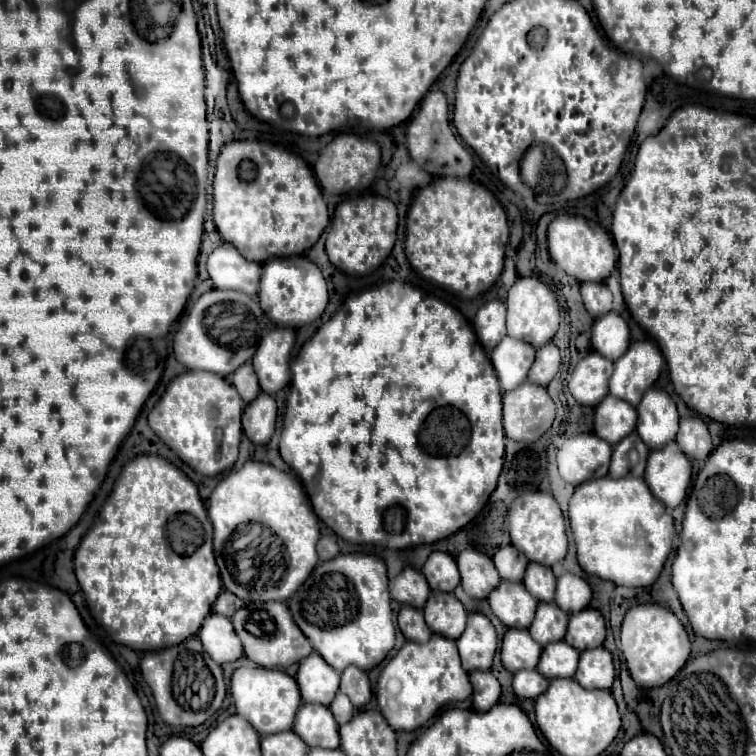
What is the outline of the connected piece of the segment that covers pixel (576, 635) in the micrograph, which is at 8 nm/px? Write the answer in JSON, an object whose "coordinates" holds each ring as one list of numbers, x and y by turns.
{"coordinates":[[583,609,569,617,565,641,577,651,601,647,605,641,605,619,597,609]]}

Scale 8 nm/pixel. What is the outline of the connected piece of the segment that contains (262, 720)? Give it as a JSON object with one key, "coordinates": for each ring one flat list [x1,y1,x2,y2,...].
{"coordinates":[[239,667,231,677,231,695,237,707,237,713,251,721,259,735,281,733,283,729,293,727,295,713,301,705,301,693,297,681,279,669,263,667]]}

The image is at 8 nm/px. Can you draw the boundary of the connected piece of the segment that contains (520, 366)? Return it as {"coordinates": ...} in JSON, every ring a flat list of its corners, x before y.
{"coordinates":[[506,334,491,351,491,363,497,371,503,391,511,391,527,381,527,371,535,359,535,347]]}

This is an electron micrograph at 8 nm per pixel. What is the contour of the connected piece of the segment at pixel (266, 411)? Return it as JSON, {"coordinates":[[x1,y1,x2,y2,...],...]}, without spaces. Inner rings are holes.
{"coordinates":[[259,393,259,397,255,397,255,401,251,401,243,411,243,431,253,443,267,445,275,431,275,419,277,405,273,395]]}

